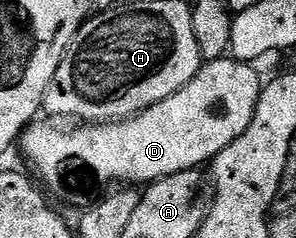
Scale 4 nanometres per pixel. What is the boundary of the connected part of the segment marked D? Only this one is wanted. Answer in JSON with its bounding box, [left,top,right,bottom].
[20,56,264,208]

